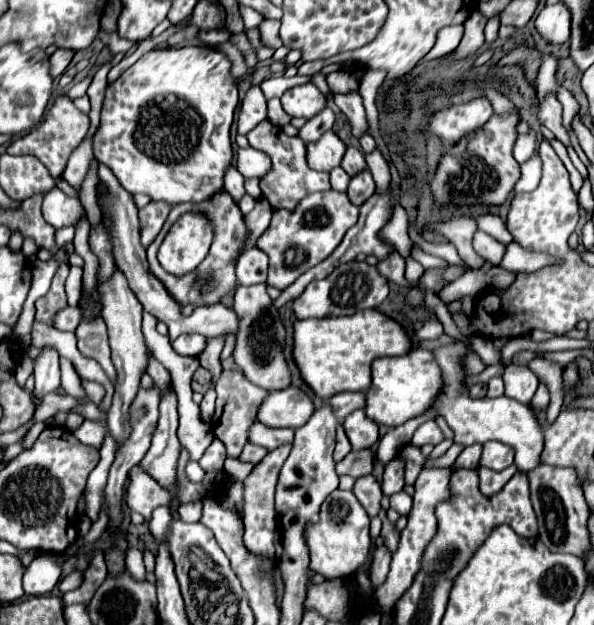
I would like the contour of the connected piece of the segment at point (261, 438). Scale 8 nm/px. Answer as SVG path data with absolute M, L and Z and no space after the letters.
M254 418L252 426L250 426L250 442L252 444L260 444L268 450L274 450L286 442L292 442L294 438L294 430L292 428L278 428L278 430L270 430L268 426L262 426L262 422L258 422Z

